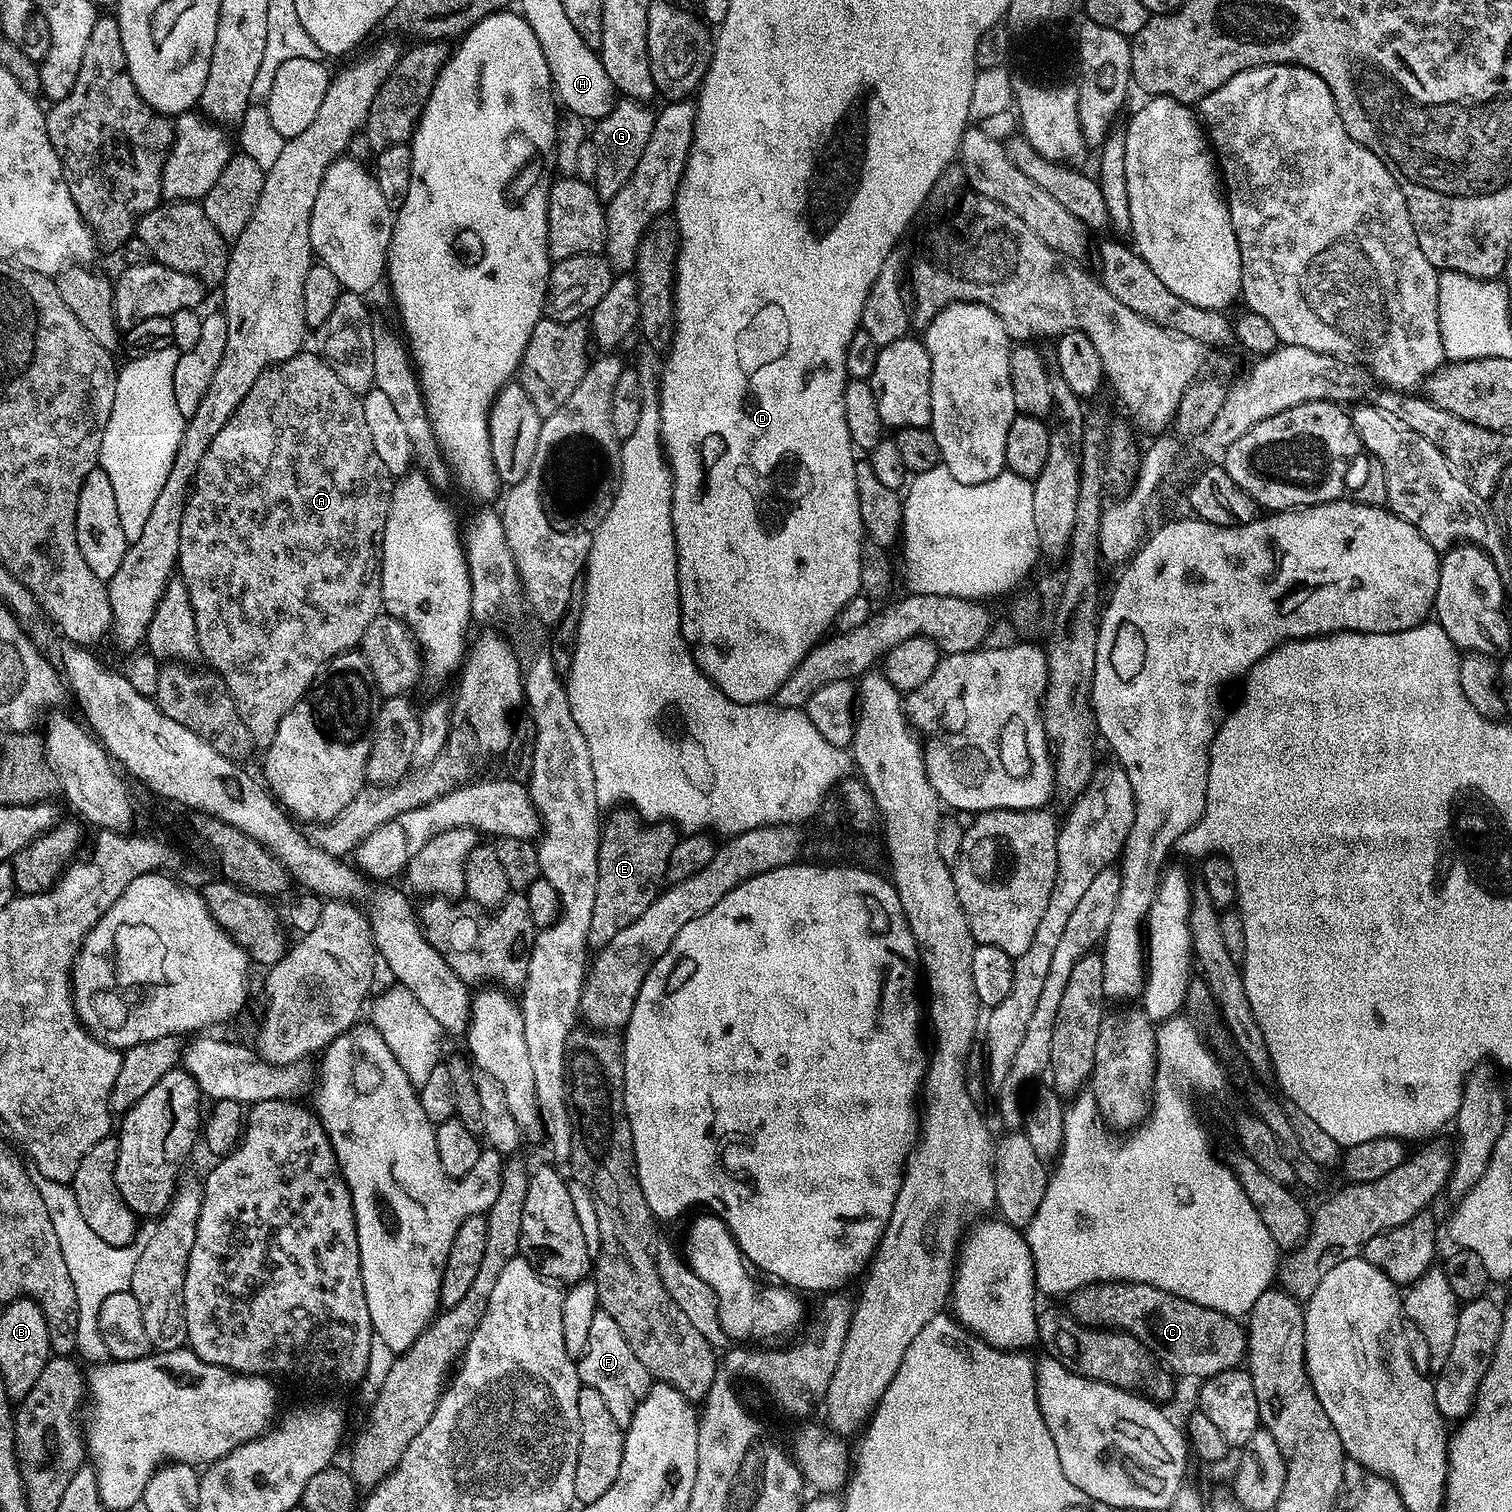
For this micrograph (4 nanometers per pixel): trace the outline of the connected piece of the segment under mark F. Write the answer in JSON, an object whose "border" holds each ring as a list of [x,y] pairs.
{"border":[[[602,1310],[596,1311],[590,1321],[590,1334],[586,1337],[584,1351],[576,1360],[576,1373],[580,1376],[583,1387],[598,1390],[598,1394],[608,1400],[610,1410],[618,1418],[631,1417],[632,1409],[654,1383],[646,1366],[642,1366],[642,1362],[634,1358],[634,1350],[630,1350],[626,1338],[622,1338],[618,1322],[614,1322],[614,1318],[610,1318],[610,1314]]]}

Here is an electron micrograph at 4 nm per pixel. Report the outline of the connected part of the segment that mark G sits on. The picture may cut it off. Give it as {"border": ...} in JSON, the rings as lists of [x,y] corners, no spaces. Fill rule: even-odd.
{"border":[[[617,99],[610,114],[595,121],[591,129],[590,139],[598,154],[598,172],[594,187],[601,200],[605,202],[612,200],[614,194],[618,194],[622,186],[626,186],[646,150],[646,144],[650,142],[650,134],[654,134],[656,112],[648,107],[647,103],[639,100]]]}

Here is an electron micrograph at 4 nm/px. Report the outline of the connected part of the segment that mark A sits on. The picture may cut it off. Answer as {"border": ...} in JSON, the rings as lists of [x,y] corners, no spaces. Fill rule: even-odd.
{"border":[[[301,350],[294,358],[286,358],[286,362],[265,370],[258,382],[250,386],[250,394],[242,398],[238,410],[230,414],[214,442],[210,442],[196,471],[188,505],[182,514],[178,546],[178,576],[186,582],[186,590],[190,590],[200,655],[205,661],[208,659],[207,667],[226,682],[230,698],[234,698],[234,706],[238,706],[238,714],[242,722],[246,722],[246,730],[250,730],[252,743],[260,750],[268,749],[278,730],[278,722],[282,722],[285,714],[308,695],[308,689],[320,671],[335,656],[353,651],[359,645],[362,634],[366,634],[366,626],[370,626],[370,622],[374,622],[374,618],[382,612],[380,551],[384,545],[386,518],[390,514],[394,478],[374,450],[374,441],[362,414],[361,397],[355,396],[350,386],[346,386],[346,382],[342,382],[342,378],[338,378],[338,374],[334,374],[334,370],[330,370],[328,363],[315,351],[308,351]]]}

